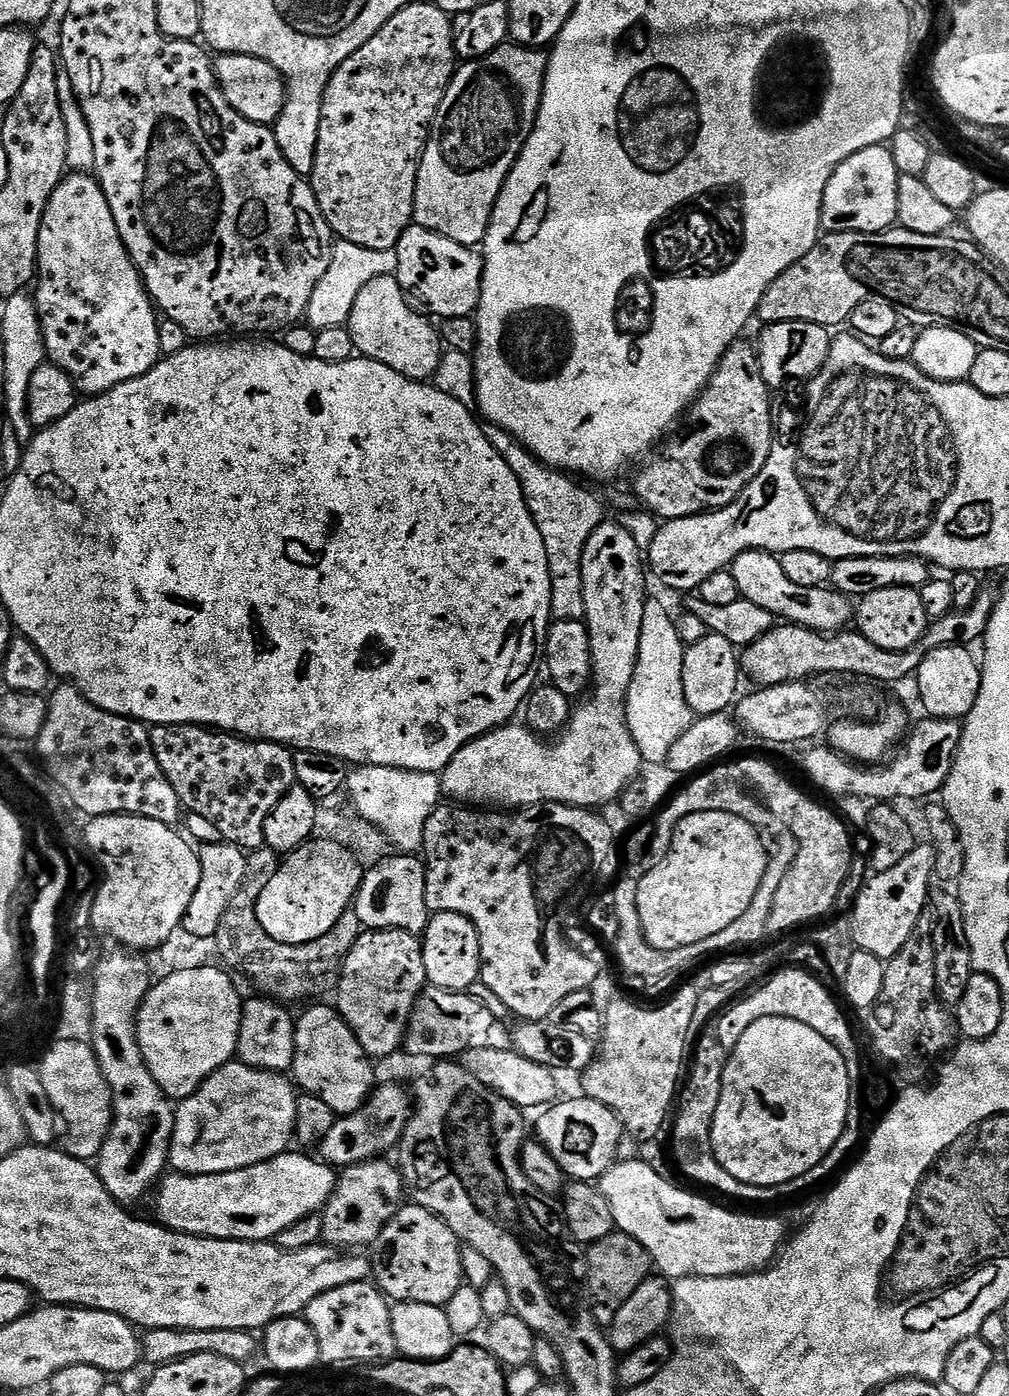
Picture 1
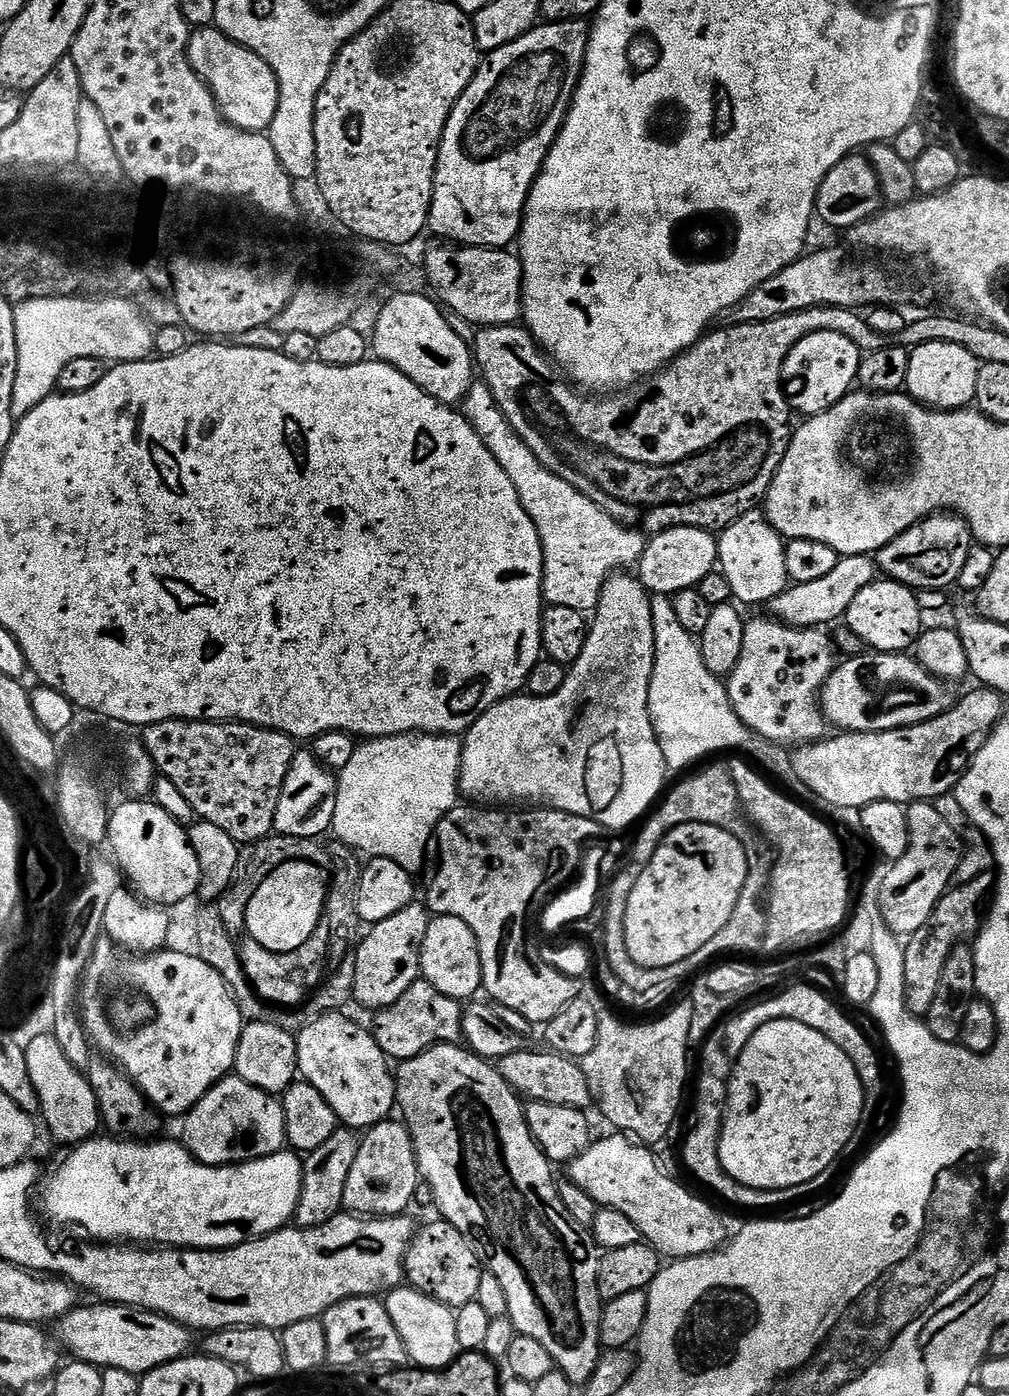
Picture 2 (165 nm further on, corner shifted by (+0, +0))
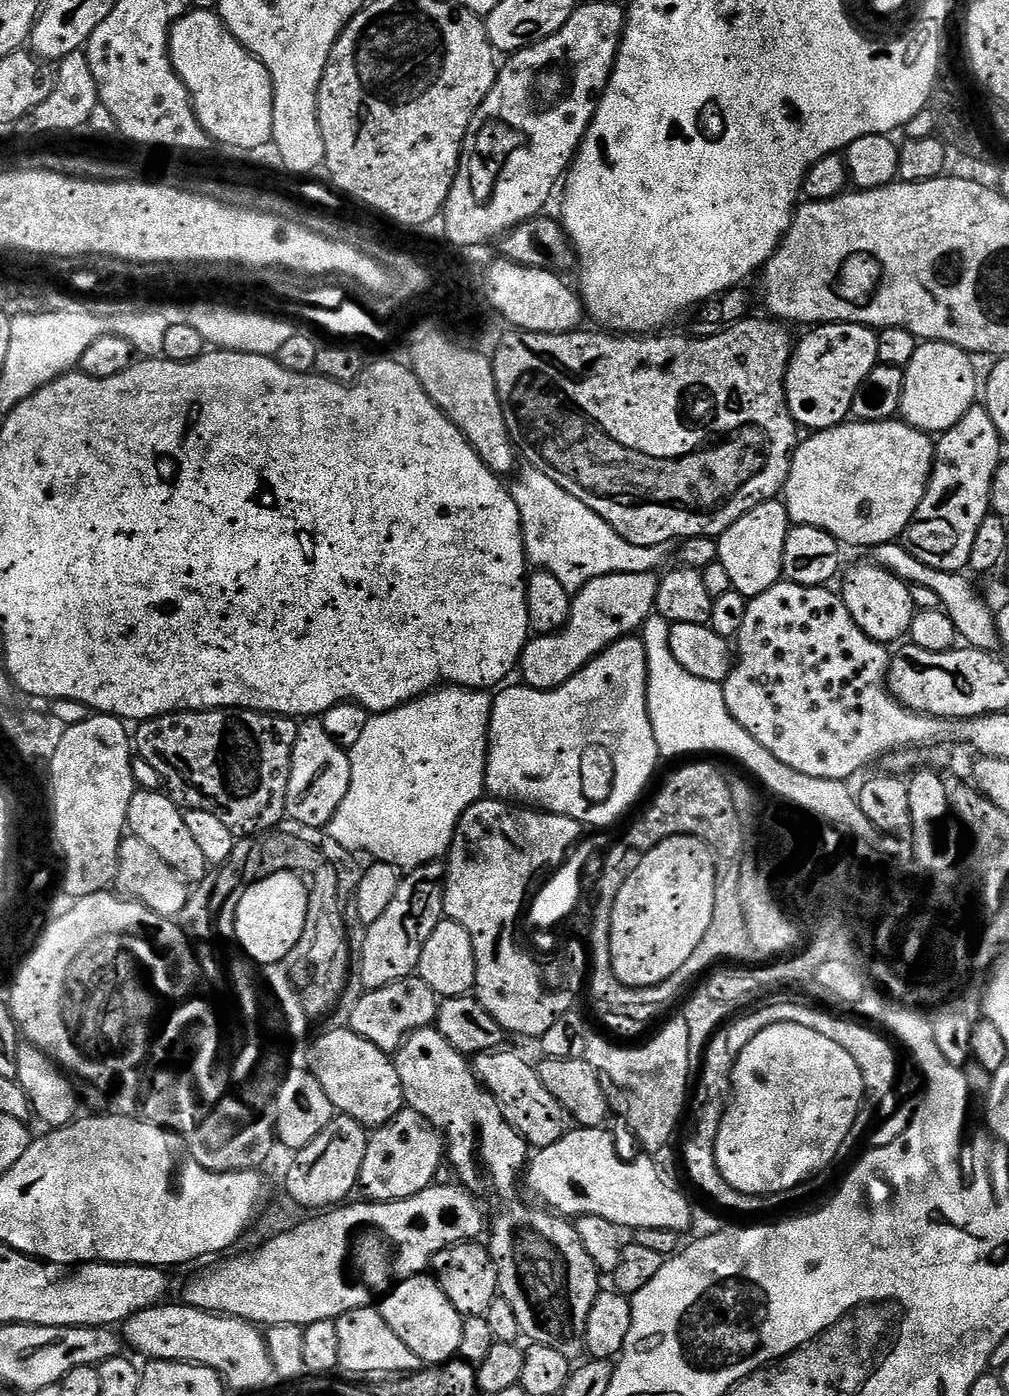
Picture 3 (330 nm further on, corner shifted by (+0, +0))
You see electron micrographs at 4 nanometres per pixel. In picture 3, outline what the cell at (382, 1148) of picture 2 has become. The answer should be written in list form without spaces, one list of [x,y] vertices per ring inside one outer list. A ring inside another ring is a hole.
[[[407,1106],[400,1109],[400,1112],[387,1124],[381,1124],[368,1137],[366,1148],[366,1159],[362,1162],[360,1171],[359,1191],[365,1192],[367,1199],[372,1202],[383,1202],[385,1200],[405,1200],[422,1190],[433,1187],[436,1175],[440,1172],[440,1163],[443,1165],[446,1160],[446,1140],[441,1133],[433,1128],[432,1123],[422,1114],[418,1114],[413,1108]]]

